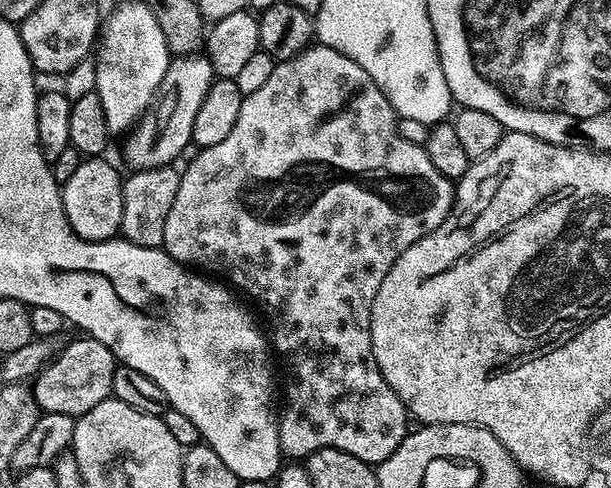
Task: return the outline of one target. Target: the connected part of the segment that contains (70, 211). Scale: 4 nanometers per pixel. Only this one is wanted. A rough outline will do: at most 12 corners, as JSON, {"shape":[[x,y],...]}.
{"shape":[[88,157],[62,185],[78,237],[113,238],[122,175]]}

